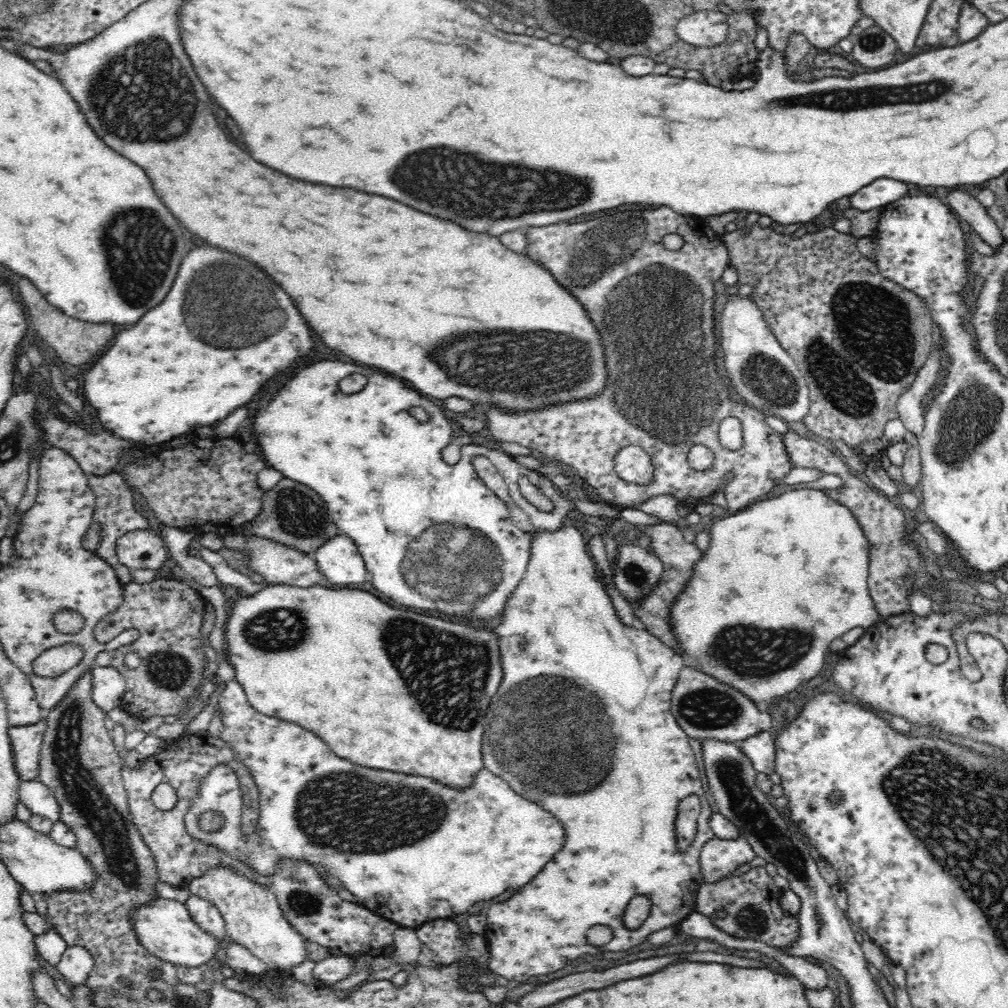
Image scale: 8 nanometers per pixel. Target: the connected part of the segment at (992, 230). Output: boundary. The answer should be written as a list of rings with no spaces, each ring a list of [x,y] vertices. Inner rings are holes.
[[[954,190],[946,196],[946,202],[953,212],[968,222],[972,231],[994,251],[998,251],[998,248],[1006,242],[997,222],[991,218],[987,208],[978,202],[976,197]]]

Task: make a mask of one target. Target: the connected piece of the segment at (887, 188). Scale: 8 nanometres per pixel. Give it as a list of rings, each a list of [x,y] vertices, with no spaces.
[[[880,178],[874,184],[864,186],[862,190],[848,197],[850,206],[860,211],[869,211],[873,208],[883,207],[886,204],[896,202],[899,198],[908,196],[908,184]]]

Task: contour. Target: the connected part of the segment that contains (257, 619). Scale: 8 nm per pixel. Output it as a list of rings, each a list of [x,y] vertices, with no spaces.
[[[267,584],[247,596],[239,597],[233,604],[231,613],[228,614],[224,624],[226,638],[225,656],[235,670],[235,679],[242,685],[244,694],[252,708],[278,720],[292,722],[315,736],[318,736],[340,758],[352,760],[354,764],[392,770],[392,772],[406,772],[434,778],[438,783],[452,788],[464,788],[472,785],[475,775],[485,769],[482,763],[482,718],[490,704],[490,698],[496,694],[500,680],[502,680],[502,662],[500,662],[500,646],[498,636],[488,626],[472,626],[458,620],[418,614],[408,608],[394,608],[370,592],[364,590],[332,590],[321,585],[300,588],[290,584]]]

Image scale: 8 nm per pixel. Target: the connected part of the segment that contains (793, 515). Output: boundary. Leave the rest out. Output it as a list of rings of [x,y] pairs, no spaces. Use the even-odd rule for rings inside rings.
[[[814,489],[786,491],[772,500],[754,502],[742,510],[738,510],[734,515],[715,517],[708,536],[709,544],[702,552],[700,560],[696,560],[696,564],[692,566],[692,576],[684,582],[684,588],[680,590],[680,594],[676,596],[674,604],[668,610],[668,623],[670,623],[670,629],[672,629],[678,645],[682,646],[681,654],[686,652],[686,656],[696,662],[696,668],[700,672],[706,672],[720,683],[740,690],[754,704],[776,706],[786,694],[790,694],[804,680],[814,678],[822,670],[822,666],[824,666],[822,656],[826,656],[826,650],[828,650],[828,646],[831,646],[832,640],[840,638],[854,628],[860,627],[864,630],[868,627],[876,627],[883,622],[883,617],[877,611],[870,596],[867,583],[868,539],[864,536],[860,523],[856,521],[856,517],[850,510],[830,499],[824,491]]]

